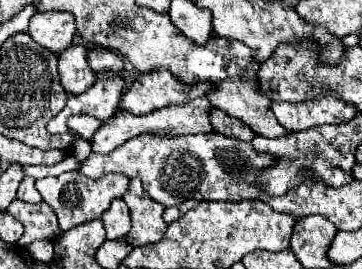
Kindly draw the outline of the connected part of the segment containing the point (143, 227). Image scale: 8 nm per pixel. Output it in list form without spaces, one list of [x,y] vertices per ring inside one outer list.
[[[136,178],[130,180],[130,190],[124,194],[124,202],[132,218],[132,230],[128,232],[130,242],[134,242],[134,246],[160,242],[166,232],[166,222],[162,220],[164,206],[154,202]]]

